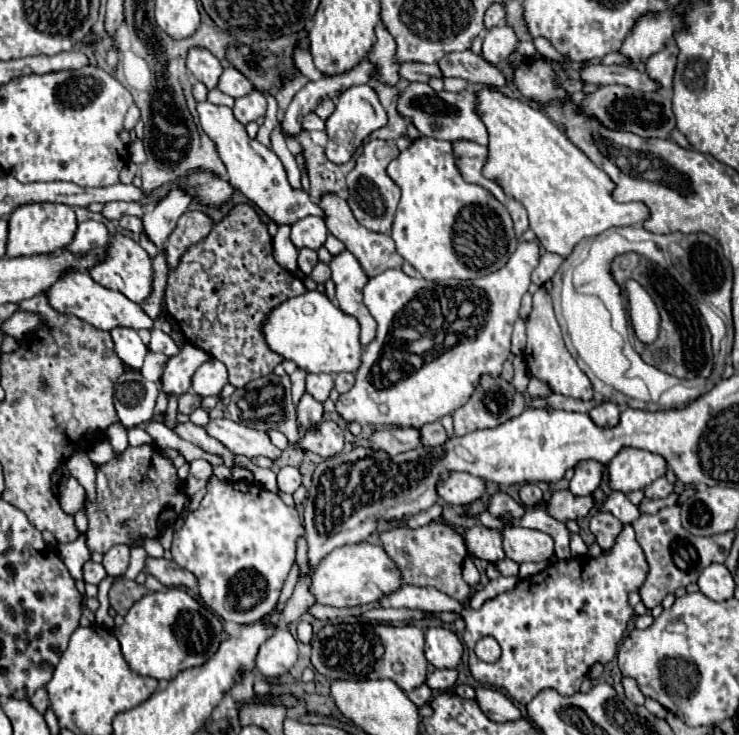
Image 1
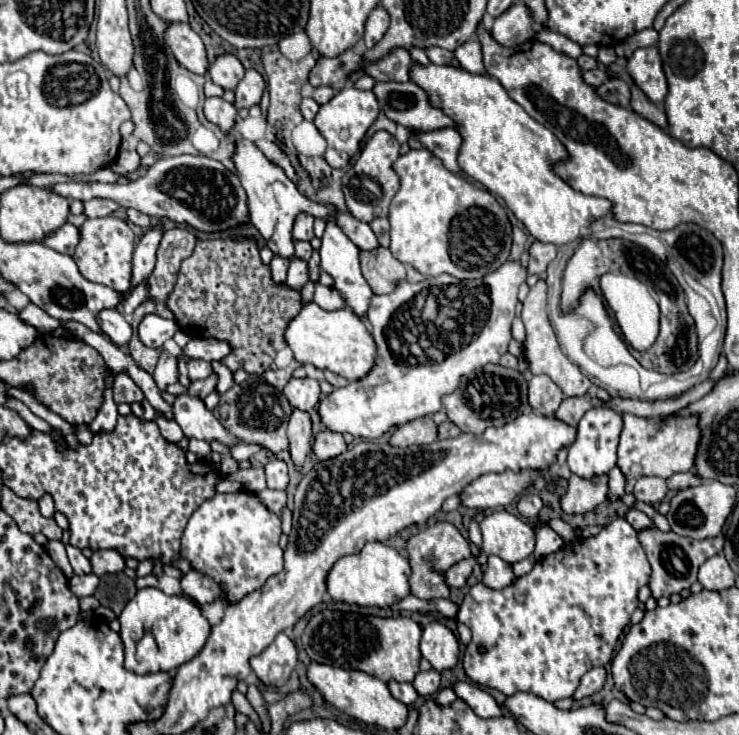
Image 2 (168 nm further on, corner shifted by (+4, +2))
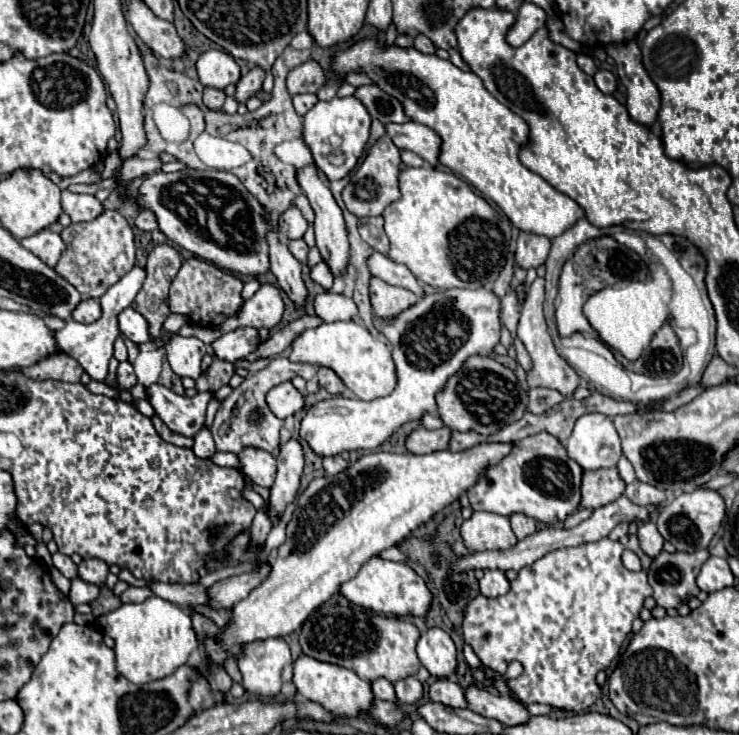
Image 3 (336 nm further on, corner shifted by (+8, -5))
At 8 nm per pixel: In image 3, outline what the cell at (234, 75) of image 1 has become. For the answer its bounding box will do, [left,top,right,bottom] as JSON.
[196,50,240,88]

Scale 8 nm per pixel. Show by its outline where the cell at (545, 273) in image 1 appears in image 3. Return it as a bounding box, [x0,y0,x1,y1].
[516,232,550,268]

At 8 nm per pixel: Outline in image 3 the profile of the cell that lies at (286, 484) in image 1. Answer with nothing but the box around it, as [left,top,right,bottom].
[238,448,276,488]

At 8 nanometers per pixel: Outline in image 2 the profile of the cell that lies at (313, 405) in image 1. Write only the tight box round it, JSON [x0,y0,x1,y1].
[288,409,312,467]

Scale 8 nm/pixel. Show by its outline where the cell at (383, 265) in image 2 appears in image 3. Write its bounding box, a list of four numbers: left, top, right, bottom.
[370,278,418,320]

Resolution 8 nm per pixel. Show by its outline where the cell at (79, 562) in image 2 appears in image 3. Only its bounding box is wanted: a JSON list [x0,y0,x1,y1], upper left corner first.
[52,552,78,580]

